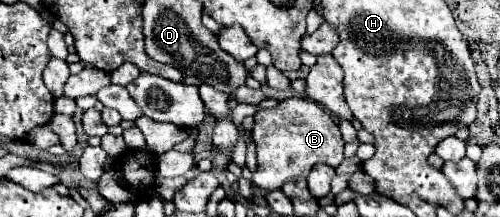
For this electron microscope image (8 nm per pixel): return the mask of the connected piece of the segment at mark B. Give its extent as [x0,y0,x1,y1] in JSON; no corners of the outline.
[252,98,344,192]

